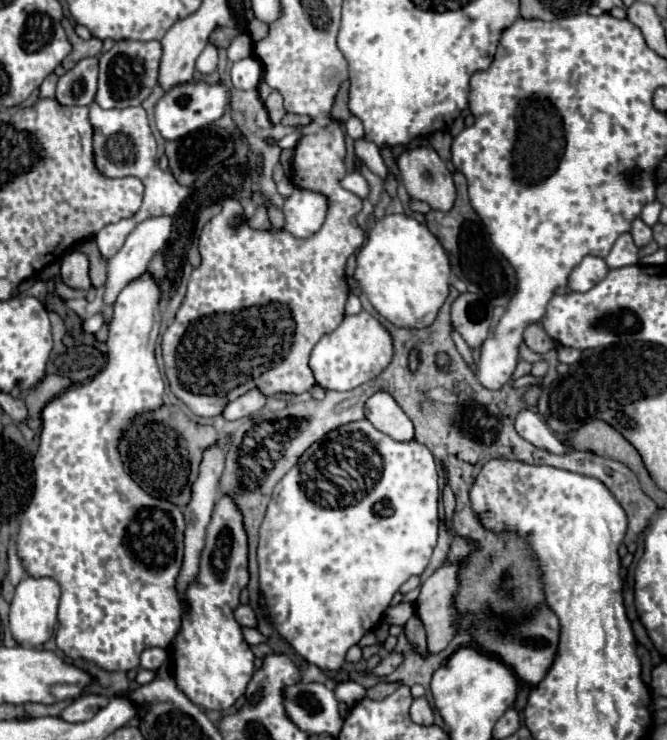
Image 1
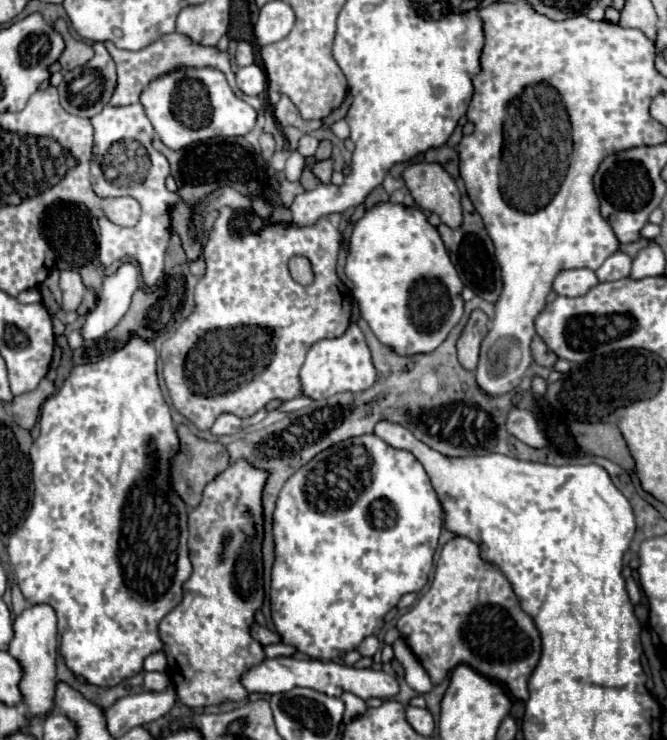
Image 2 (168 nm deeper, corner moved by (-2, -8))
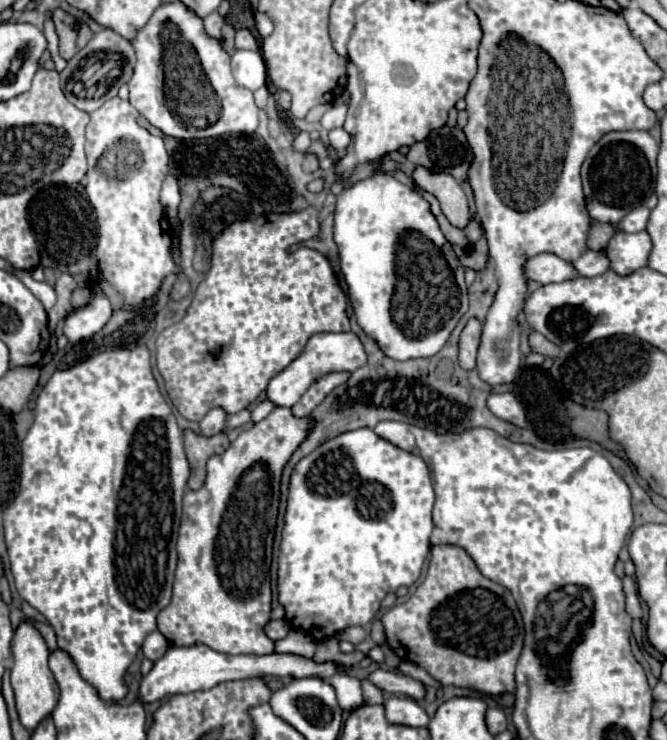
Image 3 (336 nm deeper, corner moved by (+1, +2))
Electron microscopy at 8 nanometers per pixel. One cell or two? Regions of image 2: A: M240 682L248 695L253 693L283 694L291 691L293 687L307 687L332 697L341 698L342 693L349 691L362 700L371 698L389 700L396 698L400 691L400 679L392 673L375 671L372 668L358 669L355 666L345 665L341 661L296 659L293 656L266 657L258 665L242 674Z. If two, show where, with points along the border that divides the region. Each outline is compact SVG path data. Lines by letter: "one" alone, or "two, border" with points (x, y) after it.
A: one

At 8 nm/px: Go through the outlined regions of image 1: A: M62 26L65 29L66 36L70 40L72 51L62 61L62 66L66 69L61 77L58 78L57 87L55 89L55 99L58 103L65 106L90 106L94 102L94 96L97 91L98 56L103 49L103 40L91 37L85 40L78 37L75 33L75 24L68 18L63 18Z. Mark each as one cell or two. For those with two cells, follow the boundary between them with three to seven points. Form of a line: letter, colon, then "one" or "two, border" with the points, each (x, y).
A: two, border (97, 56), (81, 58), (71, 68), (66, 70)

